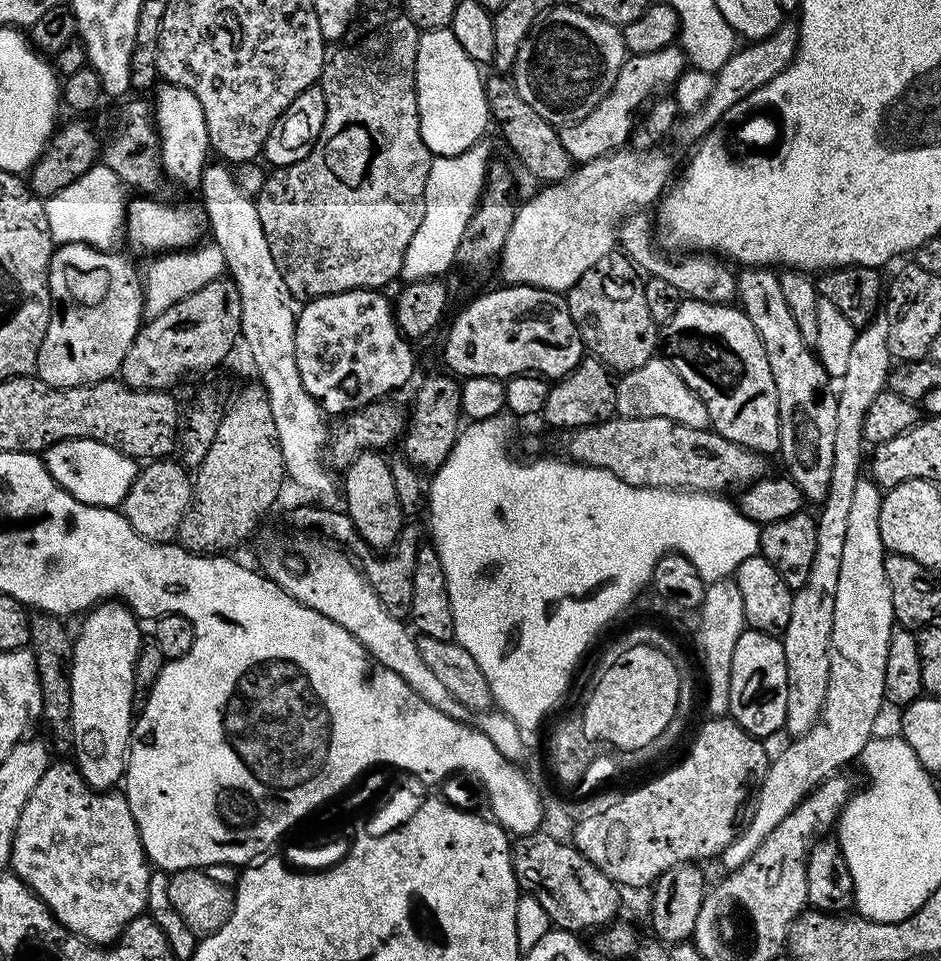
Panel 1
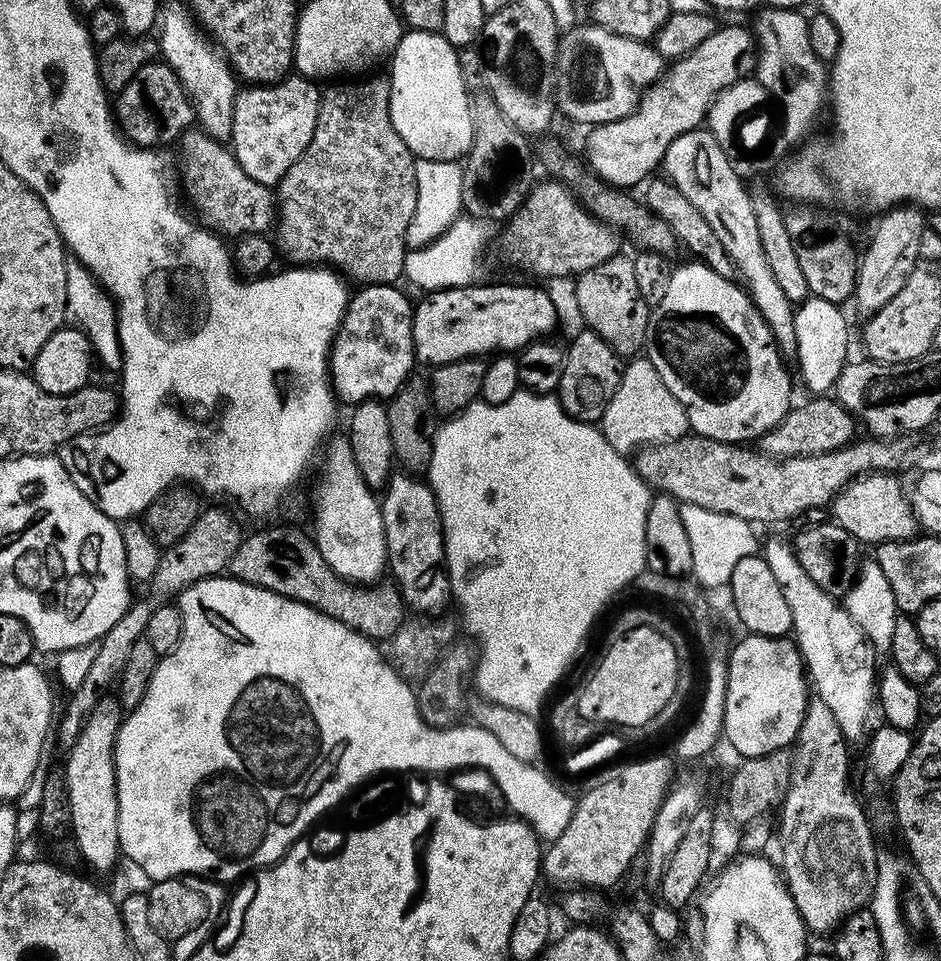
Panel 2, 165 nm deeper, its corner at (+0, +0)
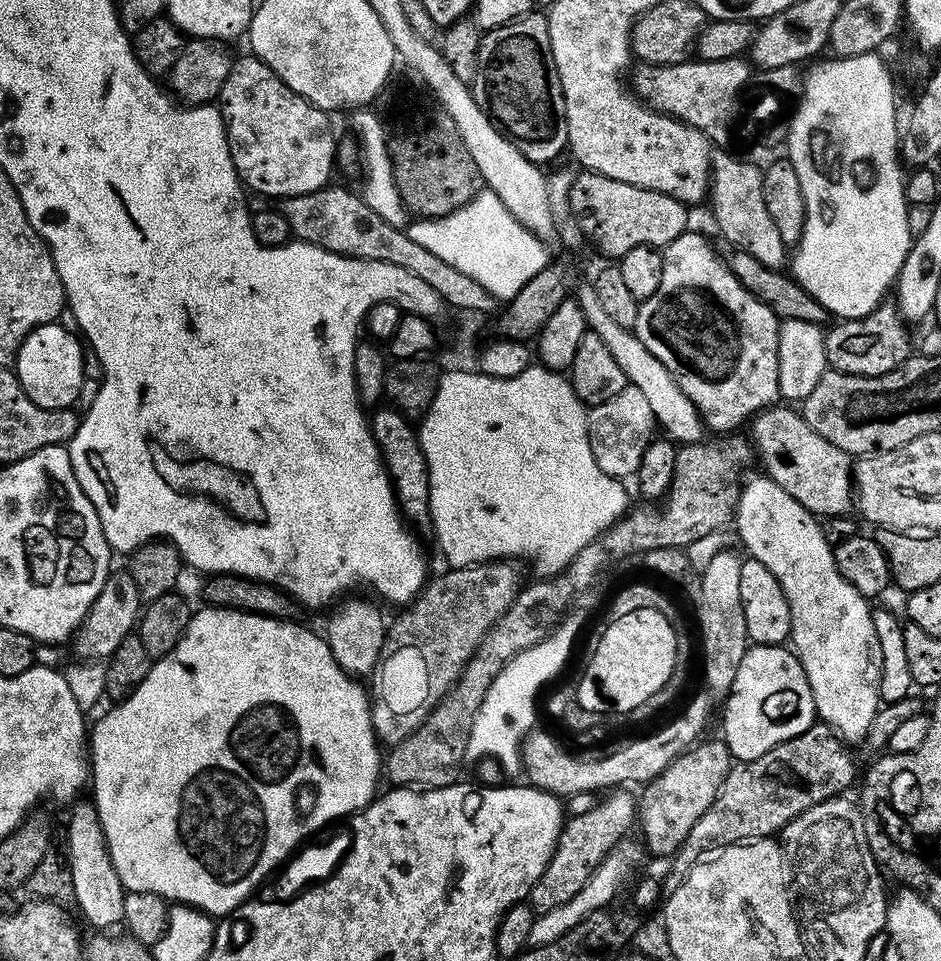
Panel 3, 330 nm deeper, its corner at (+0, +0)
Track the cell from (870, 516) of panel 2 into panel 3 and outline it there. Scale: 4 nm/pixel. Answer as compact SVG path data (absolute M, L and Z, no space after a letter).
M773 406L757 412L750 421L751 443L755 455L764 463L763 475L770 477L794 502L817 518L847 516L854 508L854 460L838 450L834 442L826 442L806 423L795 407Z

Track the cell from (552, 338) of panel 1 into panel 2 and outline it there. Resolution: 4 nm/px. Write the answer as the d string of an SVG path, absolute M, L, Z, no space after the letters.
M473 283L471 286L462 288L441 288L438 292L429 292L421 295L421 300L412 309L412 337L414 338L414 350L416 351L417 361L422 365L435 366L454 362L455 360L464 360L467 356L487 357L489 354L516 354L520 349L528 344L533 344L535 340L543 340L553 335L552 331L556 328L556 304L540 288L531 288L528 284L480 284Z

